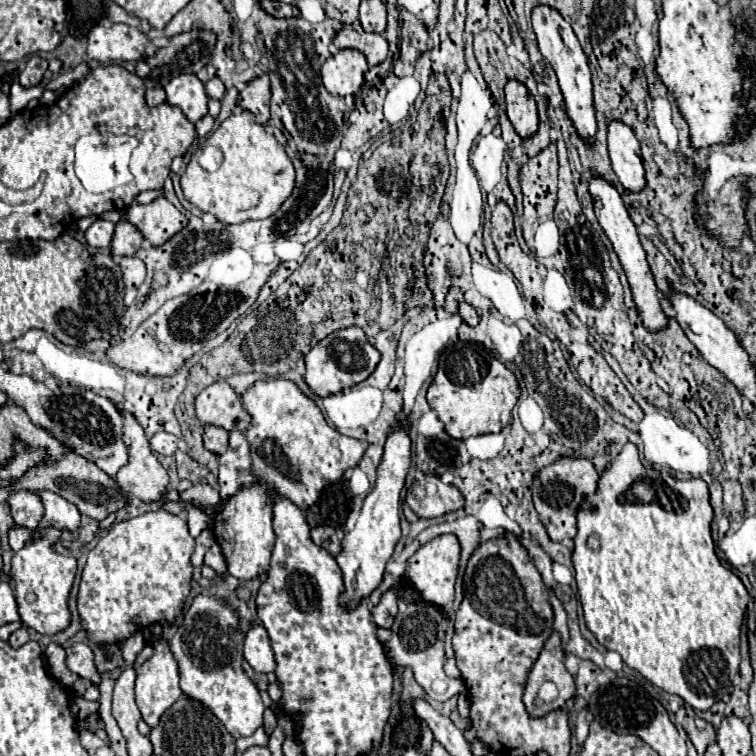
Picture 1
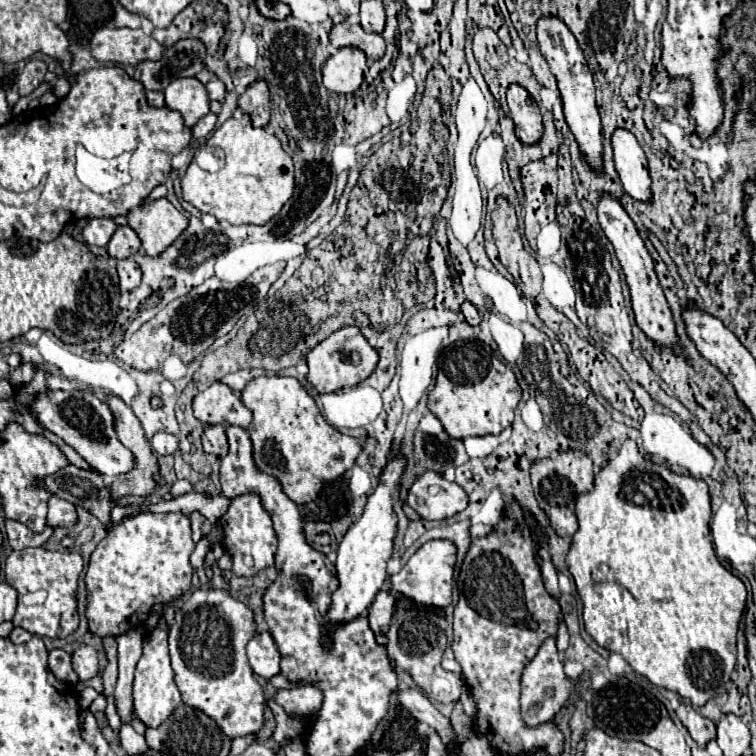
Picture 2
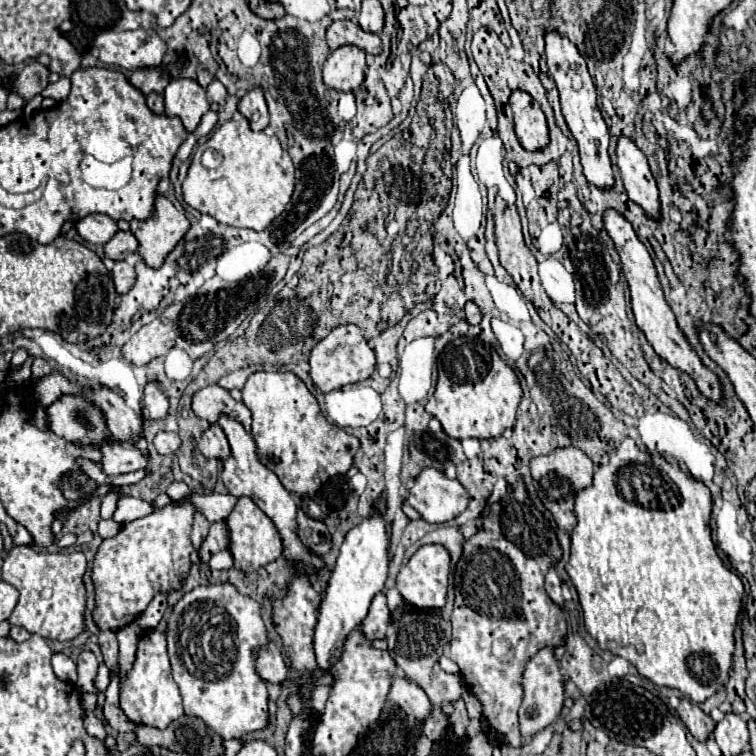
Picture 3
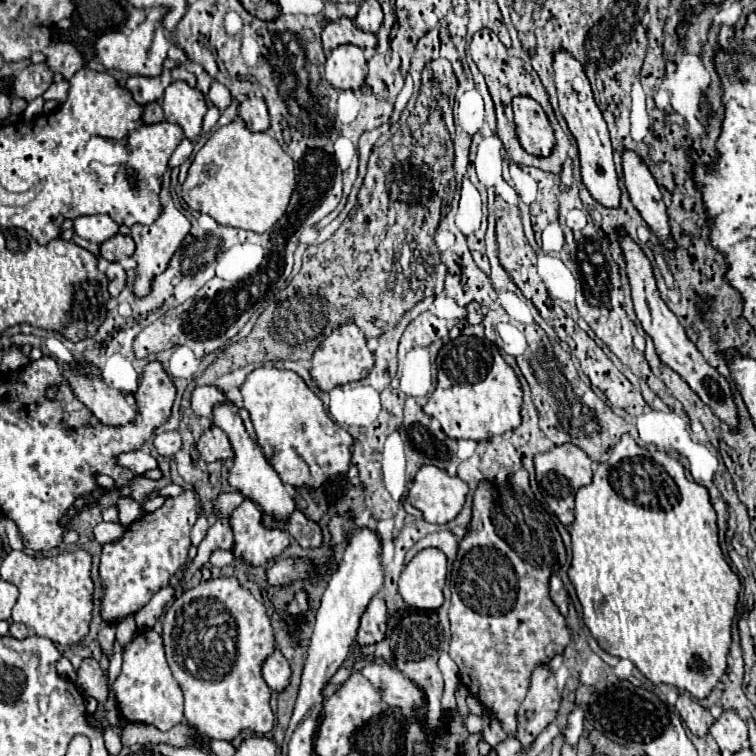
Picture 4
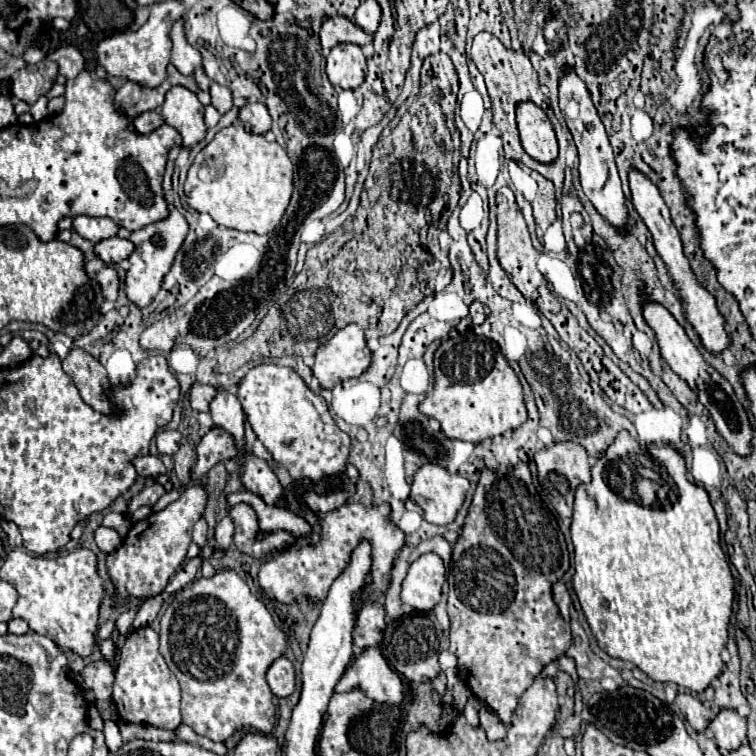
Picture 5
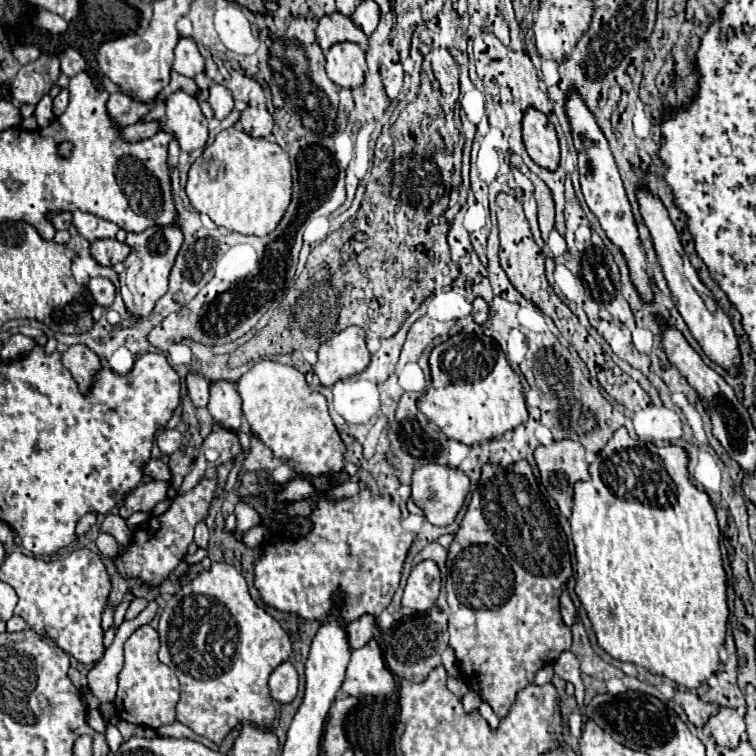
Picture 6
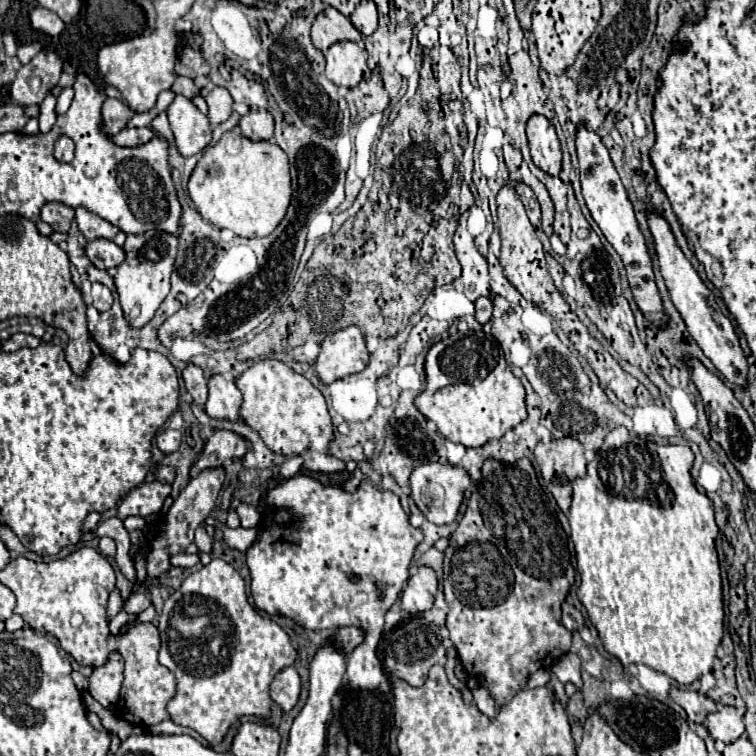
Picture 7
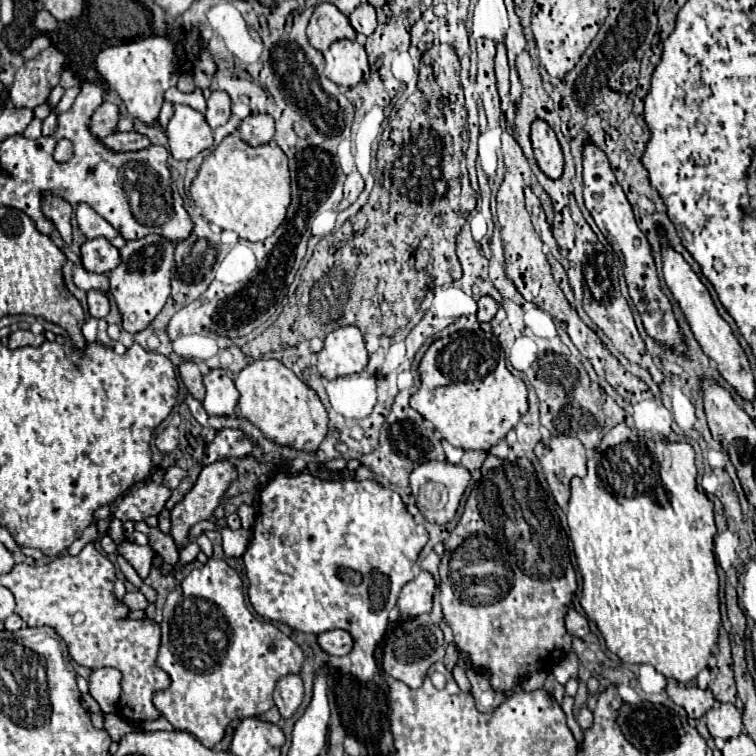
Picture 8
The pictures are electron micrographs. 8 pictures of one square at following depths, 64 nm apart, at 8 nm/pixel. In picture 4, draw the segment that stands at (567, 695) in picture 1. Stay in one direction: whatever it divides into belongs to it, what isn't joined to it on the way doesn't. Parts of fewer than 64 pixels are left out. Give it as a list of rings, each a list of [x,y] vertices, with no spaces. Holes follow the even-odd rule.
[[[538,666],[532,672],[528,694],[518,710],[518,728],[514,738],[520,742],[522,752],[530,750],[534,740],[556,718],[560,708],[560,696],[556,692],[554,674],[548,666]]]

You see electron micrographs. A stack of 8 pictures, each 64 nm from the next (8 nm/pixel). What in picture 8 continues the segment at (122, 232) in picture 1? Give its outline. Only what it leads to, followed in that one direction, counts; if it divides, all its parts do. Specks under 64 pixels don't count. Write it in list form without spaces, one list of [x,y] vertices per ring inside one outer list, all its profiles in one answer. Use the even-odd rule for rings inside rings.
[[[106,238],[86,240],[80,250],[82,250],[82,266],[88,272],[106,274],[120,264],[118,250]]]

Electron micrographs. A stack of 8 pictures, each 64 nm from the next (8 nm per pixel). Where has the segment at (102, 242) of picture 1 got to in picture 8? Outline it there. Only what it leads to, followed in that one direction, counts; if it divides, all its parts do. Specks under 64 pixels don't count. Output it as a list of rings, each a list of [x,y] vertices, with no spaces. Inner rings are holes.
[[[78,204],[76,220],[78,220],[78,226],[80,226],[82,234],[90,240],[98,238],[98,236],[104,236],[104,238],[112,240],[112,238],[118,236],[118,232],[100,214],[96,214],[94,208],[88,206],[88,204]]]

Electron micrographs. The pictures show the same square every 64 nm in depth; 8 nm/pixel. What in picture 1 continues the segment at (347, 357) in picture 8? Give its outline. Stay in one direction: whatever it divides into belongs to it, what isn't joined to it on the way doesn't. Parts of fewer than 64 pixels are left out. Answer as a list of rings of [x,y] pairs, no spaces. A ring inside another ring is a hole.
[[[350,326],[328,334],[306,354],[304,380],[318,396],[330,396],[366,380],[374,372],[378,362],[380,362],[380,352],[366,340],[362,328]]]

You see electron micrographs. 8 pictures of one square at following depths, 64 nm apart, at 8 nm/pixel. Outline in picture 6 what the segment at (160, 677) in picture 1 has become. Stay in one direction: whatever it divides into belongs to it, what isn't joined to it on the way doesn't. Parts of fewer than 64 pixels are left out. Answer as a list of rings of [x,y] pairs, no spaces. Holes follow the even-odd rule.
[[[150,624],[140,626],[124,642],[124,668],[118,677],[118,690],[113,704],[118,716],[126,722],[158,728],[176,720],[174,706],[178,702],[178,678],[166,664],[158,660],[158,648],[158,632]]]

